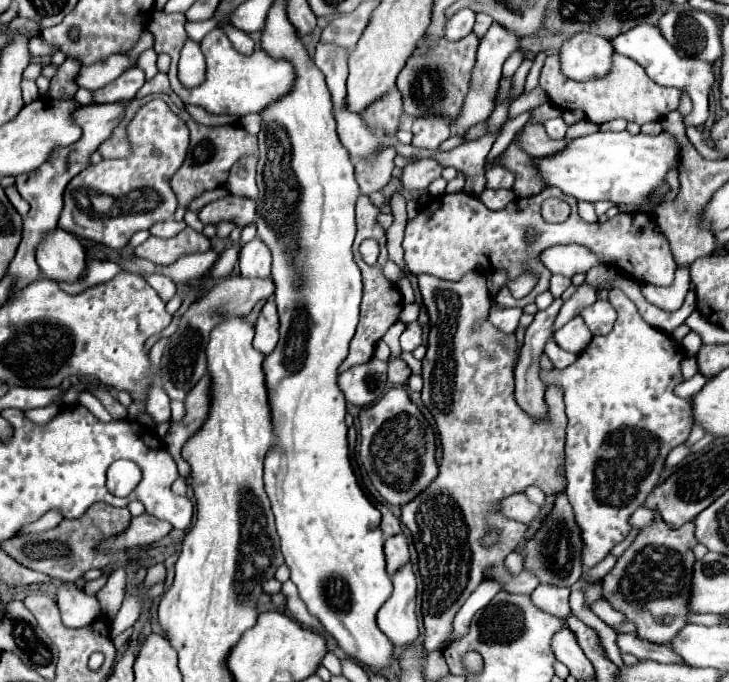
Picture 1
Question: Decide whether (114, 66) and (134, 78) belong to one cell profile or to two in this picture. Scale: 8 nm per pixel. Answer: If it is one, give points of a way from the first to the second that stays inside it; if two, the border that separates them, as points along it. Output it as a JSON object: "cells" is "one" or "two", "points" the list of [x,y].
{"cells":"two","points":[[92,92],[117,79],[129,67],[136,66]]}

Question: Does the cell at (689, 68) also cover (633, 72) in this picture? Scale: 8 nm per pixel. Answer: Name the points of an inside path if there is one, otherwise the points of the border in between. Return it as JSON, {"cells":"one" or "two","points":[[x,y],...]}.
{"cells":"two","points":[[614,52],[639,63],[655,83],[663,87],[674,87],[681,90]]}

